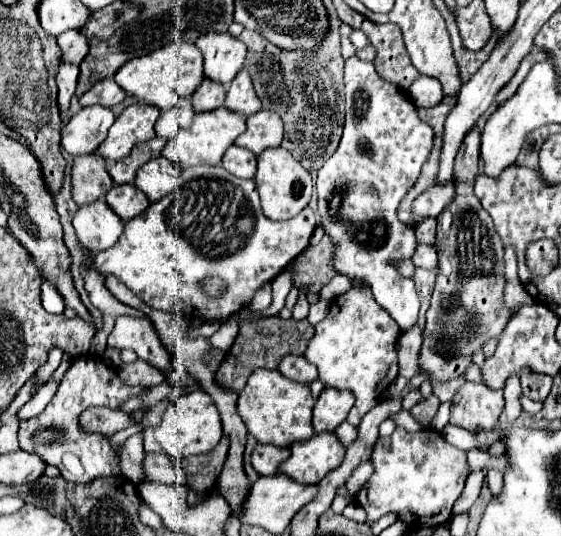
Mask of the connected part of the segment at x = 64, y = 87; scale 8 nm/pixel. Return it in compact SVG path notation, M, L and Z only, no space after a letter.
M61 65L59 73L57 73L57 105L59 105L59 113L61 117L65 115L65 111L69 111L69 101L75 93L75 85L77 85L77 75L79 69L75 65Z

